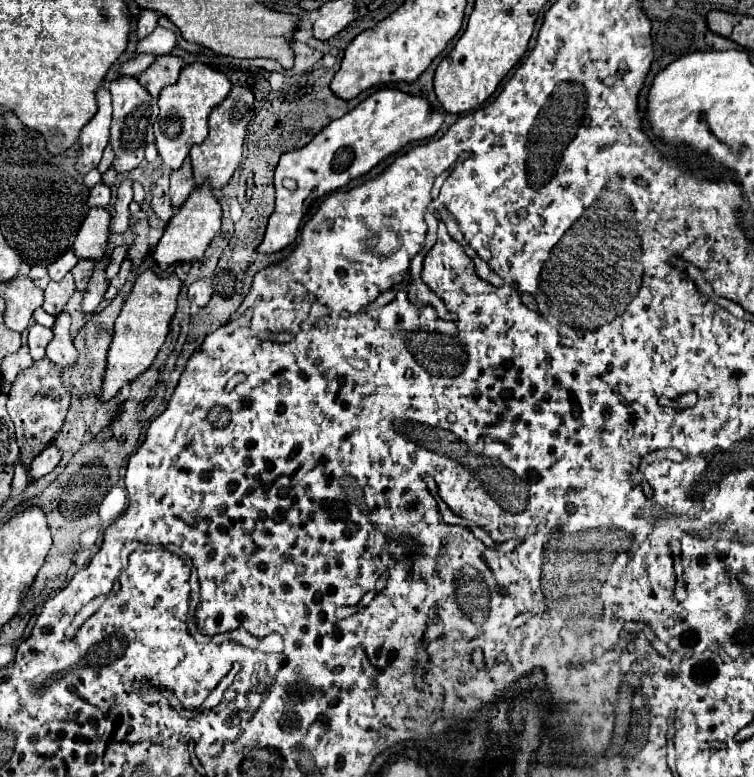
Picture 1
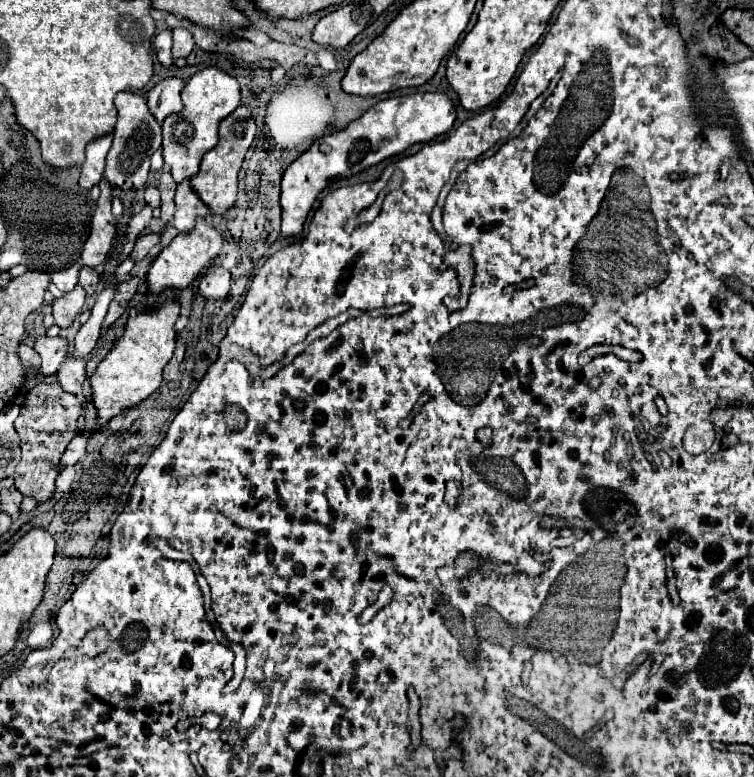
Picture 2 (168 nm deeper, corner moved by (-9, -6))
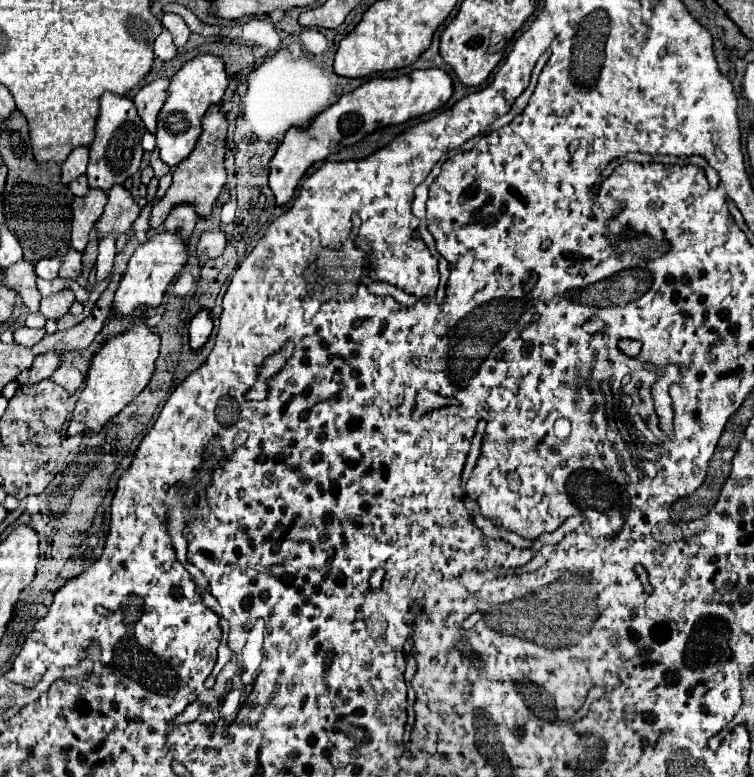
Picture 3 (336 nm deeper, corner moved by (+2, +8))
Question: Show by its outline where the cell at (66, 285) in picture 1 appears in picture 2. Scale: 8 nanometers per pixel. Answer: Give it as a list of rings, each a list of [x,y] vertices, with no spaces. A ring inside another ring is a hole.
[[[80,286],[66,292],[62,298],[56,298],[52,304],[52,316],[54,316],[56,324],[60,328],[72,326],[72,322],[76,320],[80,310],[84,308],[84,302],[86,302],[86,292]]]

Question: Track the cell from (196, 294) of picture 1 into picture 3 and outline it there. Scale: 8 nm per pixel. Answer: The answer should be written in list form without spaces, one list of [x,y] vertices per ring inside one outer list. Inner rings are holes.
[[[207,230],[201,234],[199,244],[197,244],[197,252],[203,252],[201,260],[209,260],[209,258],[217,258],[221,256],[225,250],[225,232],[223,230]]]

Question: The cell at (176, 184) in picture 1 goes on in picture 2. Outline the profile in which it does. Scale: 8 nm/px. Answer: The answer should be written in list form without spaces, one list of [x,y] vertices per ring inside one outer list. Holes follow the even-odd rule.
[[[184,180],[178,184],[176,190],[176,214],[174,214],[174,226],[180,232],[188,232],[192,230],[196,216],[208,216],[210,210],[208,206],[204,206],[204,202],[200,200],[200,196],[196,194],[196,190],[192,190],[190,180]]]

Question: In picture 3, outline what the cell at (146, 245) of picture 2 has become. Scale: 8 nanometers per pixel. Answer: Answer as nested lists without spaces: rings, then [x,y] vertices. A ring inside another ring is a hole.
[[[219,106],[209,108],[209,112],[205,114],[203,120],[203,134],[197,140],[195,150],[189,154],[189,158],[185,158],[185,162],[177,164],[173,170],[173,182],[169,186],[169,190],[165,192],[165,196],[161,198],[161,202],[157,202],[153,206],[151,212],[151,228],[157,228],[165,222],[165,218],[169,216],[169,212],[179,206],[179,204],[191,204],[195,206],[197,216],[205,218],[211,214],[213,202],[217,200],[221,188],[227,182],[227,170],[223,164],[223,156],[225,156],[225,134],[227,134],[227,118],[221,112]]]

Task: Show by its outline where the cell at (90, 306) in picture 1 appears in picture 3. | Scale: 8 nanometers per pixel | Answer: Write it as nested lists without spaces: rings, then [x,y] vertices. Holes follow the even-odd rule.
[[[47,352],[45,356],[37,356],[37,360],[33,362],[33,366],[29,370],[27,384],[37,384],[45,378],[51,378],[51,374],[59,368],[59,364],[61,364],[61,356],[57,356],[57,352]]]

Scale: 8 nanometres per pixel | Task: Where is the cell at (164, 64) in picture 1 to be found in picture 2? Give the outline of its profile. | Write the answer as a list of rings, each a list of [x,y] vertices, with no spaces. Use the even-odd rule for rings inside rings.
[[[172,76],[164,78],[148,92],[148,108],[152,110],[152,114],[156,114],[158,122],[162,122],[168,114],[182,110],[182,100],[180,100],[182,88],[184,80]]]

